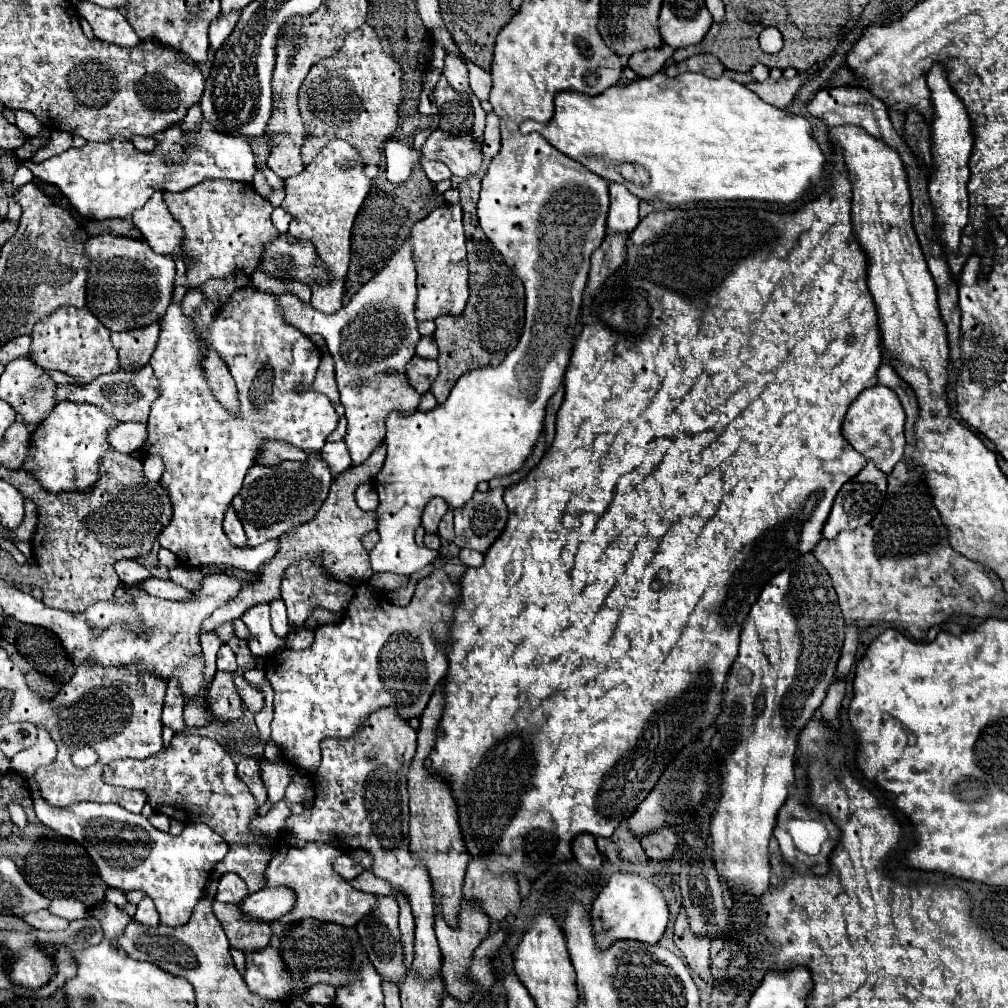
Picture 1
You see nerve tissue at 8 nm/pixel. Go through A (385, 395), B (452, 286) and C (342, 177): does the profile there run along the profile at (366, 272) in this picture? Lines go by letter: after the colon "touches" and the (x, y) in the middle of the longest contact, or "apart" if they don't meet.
A: touches (379, 271)
B: touches (425, 215)
C: touches (350, 243)

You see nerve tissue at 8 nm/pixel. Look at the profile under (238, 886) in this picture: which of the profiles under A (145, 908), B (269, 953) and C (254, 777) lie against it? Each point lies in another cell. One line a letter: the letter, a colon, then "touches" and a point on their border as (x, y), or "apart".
A: apart
B: apart
C: apart

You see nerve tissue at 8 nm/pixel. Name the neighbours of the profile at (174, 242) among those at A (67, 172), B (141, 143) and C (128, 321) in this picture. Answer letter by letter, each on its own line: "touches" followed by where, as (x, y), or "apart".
A: touches (145, 202)
B: apart
C: touches (153, 249)

